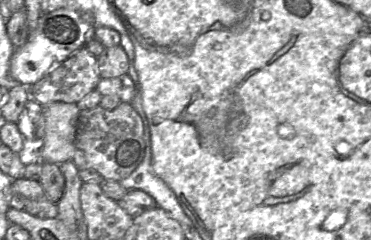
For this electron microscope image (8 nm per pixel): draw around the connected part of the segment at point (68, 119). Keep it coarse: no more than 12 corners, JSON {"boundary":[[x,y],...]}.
{"boundary":[[76,103],[43,108],[45,136],[33,163],[72,161],[80,110]]}

